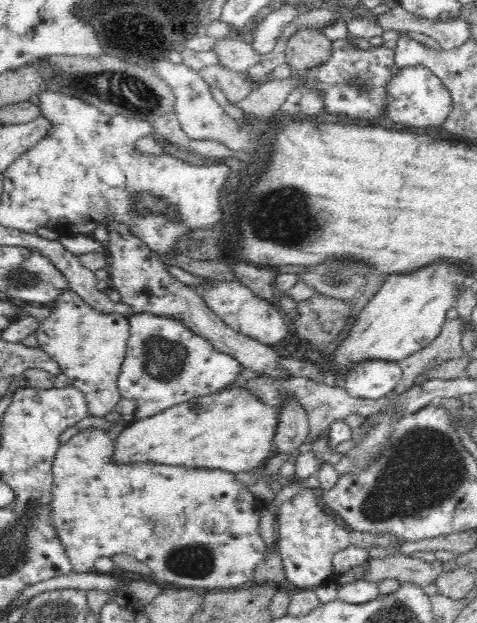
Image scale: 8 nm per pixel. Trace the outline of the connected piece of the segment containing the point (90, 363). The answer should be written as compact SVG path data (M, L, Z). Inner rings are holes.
M73 291L64 292L49 307L50 315L40 323L36 332L39 347L57 361L62 373L67 376L68 384L82 390L89 407L89 415L104 418L121 400L117 380L124 362L128 340L130 340L129 318L116 312L112 314L112 309L107 314L98 313Z

